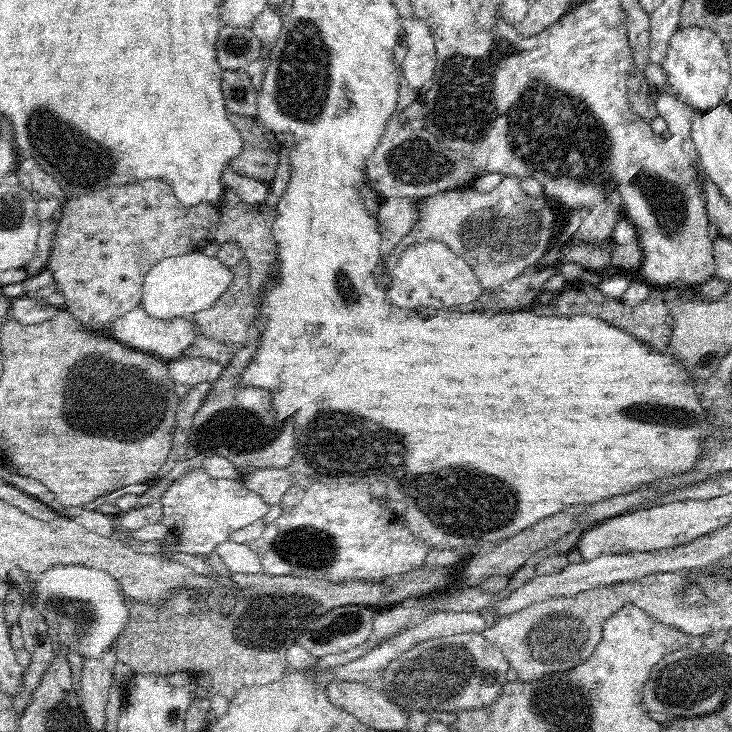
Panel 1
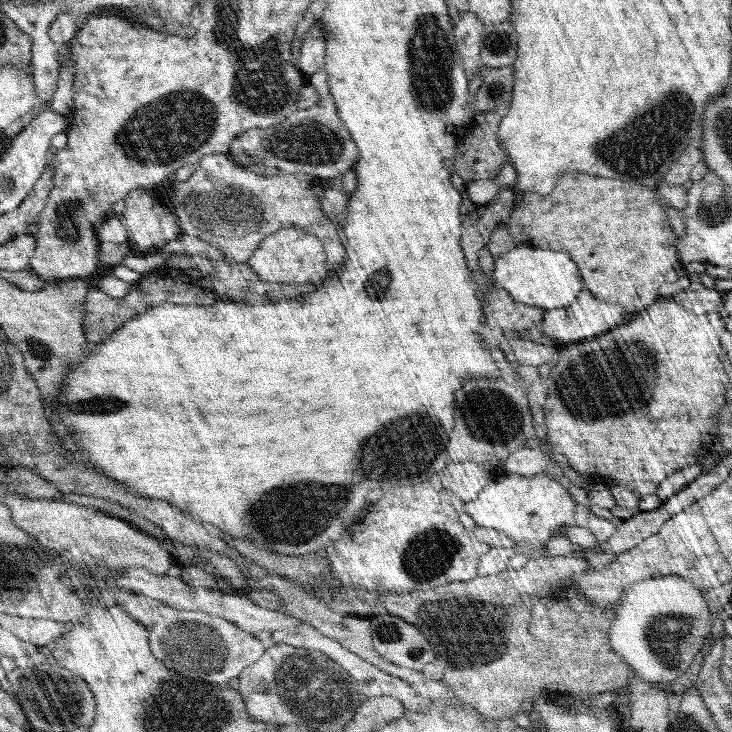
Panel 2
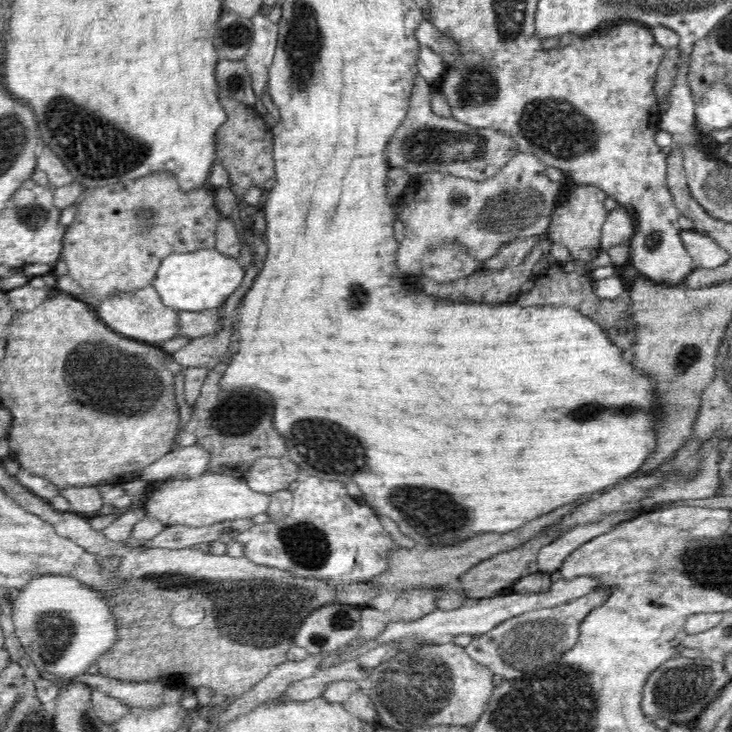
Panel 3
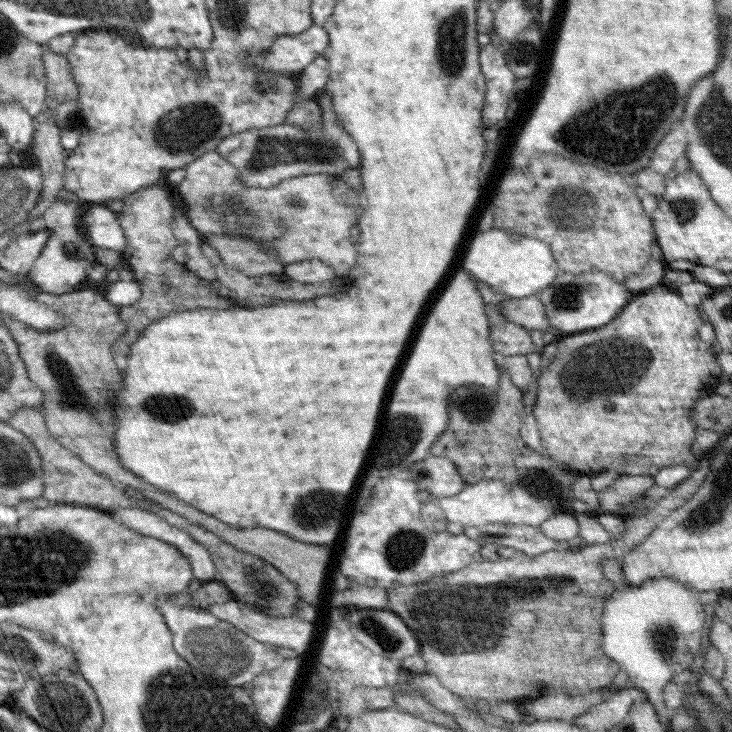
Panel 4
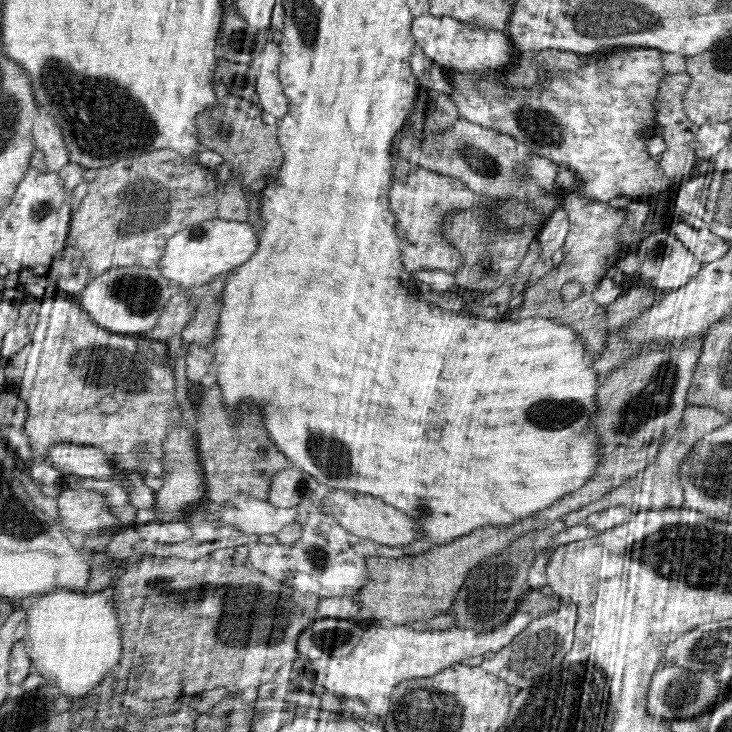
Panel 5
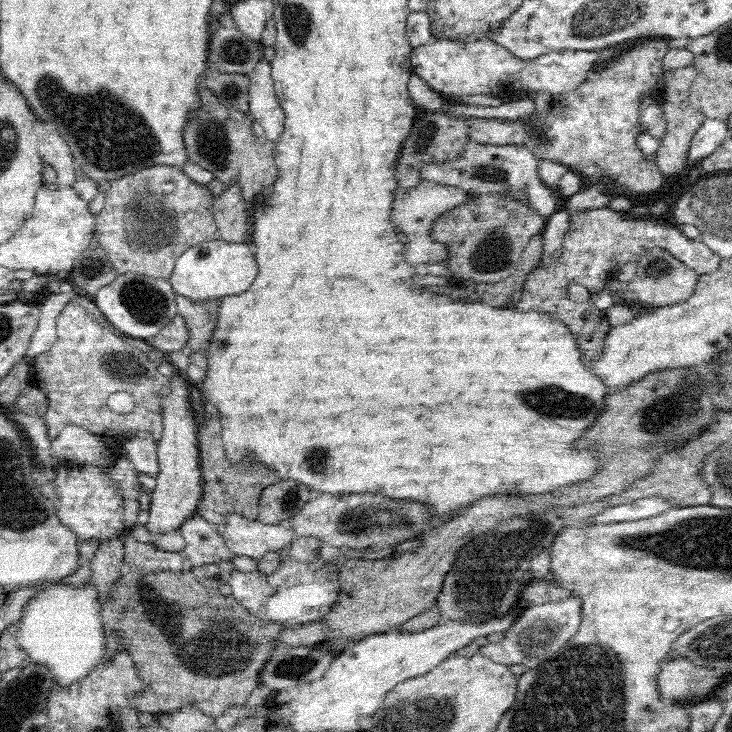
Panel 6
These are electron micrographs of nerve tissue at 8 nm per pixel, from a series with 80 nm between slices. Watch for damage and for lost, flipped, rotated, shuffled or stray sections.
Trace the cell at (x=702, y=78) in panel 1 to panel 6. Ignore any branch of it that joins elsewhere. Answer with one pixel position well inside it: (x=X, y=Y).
(x=712, y=133)

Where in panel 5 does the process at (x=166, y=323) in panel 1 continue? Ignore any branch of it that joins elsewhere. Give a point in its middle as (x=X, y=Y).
(x=132, y=301)

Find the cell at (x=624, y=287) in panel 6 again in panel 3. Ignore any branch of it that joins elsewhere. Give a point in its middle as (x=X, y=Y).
(x=592, y=109)

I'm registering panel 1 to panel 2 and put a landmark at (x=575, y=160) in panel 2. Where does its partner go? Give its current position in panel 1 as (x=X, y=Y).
(x=152, y=165)

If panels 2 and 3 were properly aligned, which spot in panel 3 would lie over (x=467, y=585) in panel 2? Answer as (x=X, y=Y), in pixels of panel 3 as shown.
(x=265, y=570)

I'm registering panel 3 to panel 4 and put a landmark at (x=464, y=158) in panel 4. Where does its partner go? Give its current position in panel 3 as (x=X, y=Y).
(x=290, y=146)

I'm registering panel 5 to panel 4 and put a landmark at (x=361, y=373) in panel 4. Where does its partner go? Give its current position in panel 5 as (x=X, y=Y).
(x=386, y=375)

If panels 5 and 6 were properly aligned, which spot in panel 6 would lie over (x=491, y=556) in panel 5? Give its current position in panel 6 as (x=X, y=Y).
(x=487, y=536)

